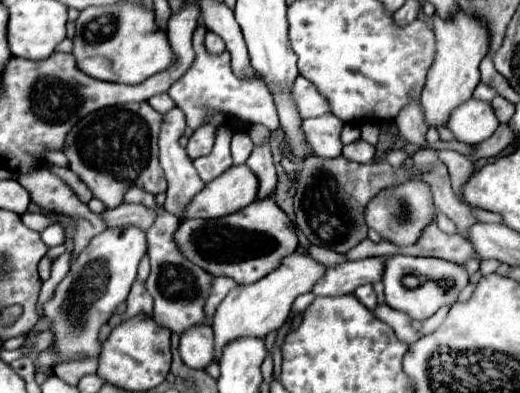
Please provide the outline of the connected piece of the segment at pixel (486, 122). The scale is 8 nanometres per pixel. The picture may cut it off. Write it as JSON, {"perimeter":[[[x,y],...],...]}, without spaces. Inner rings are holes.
{"perimeter":[[[475,98],[457,106],[447,120],[447,128],[453,132],[455,140],[469,146],[491,138],[497,126],[499,122],[493,114],[491,104]]]}

